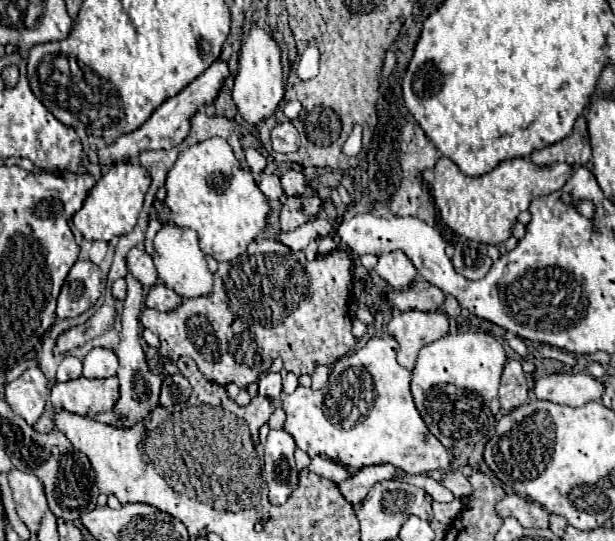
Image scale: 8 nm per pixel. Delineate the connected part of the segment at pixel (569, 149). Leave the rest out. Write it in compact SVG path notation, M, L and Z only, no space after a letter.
M585 116L577 118L571 136L563 138L557 144L535 150L531 154L531 162L537 166L547 166L553 162L567 162L571 166L575 166L575 164L585 166L589 162L589 158L591 158L591 146L589 146Z

